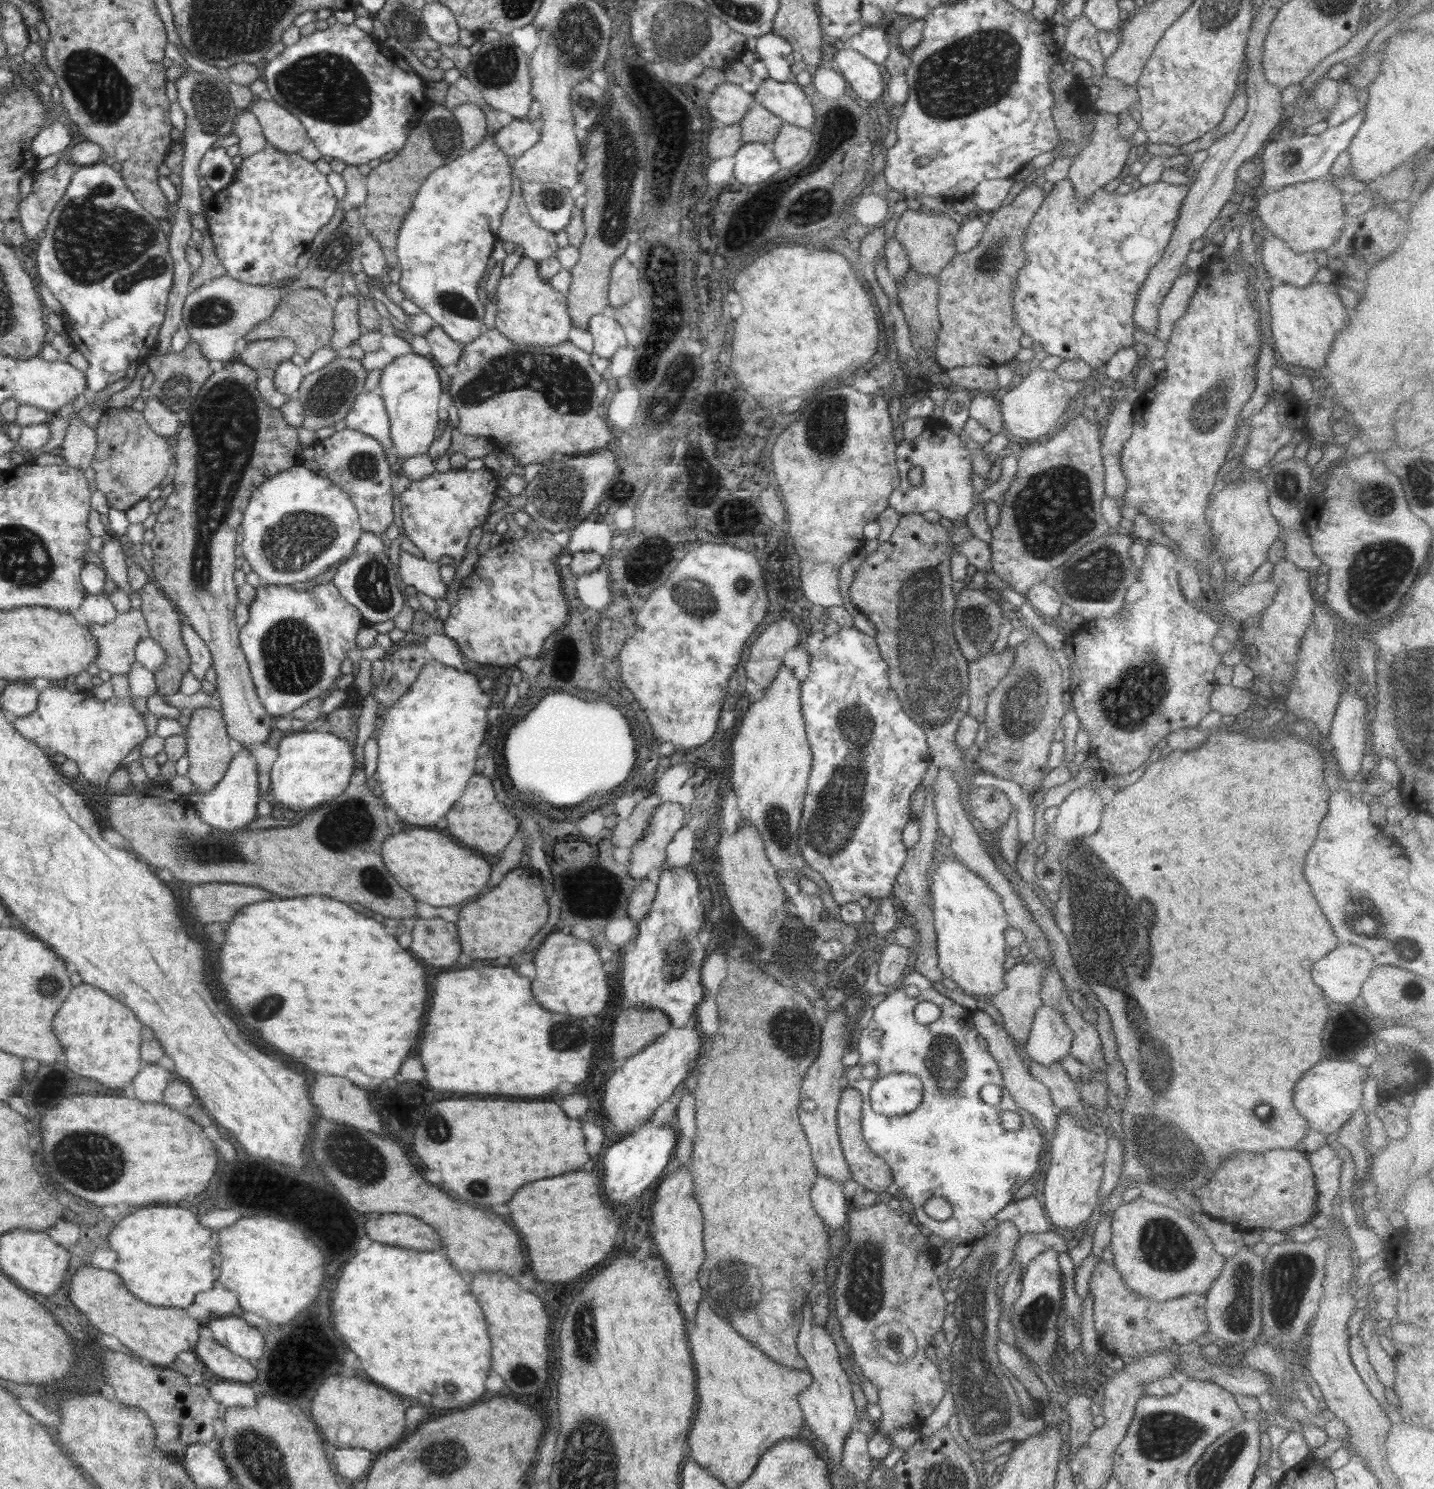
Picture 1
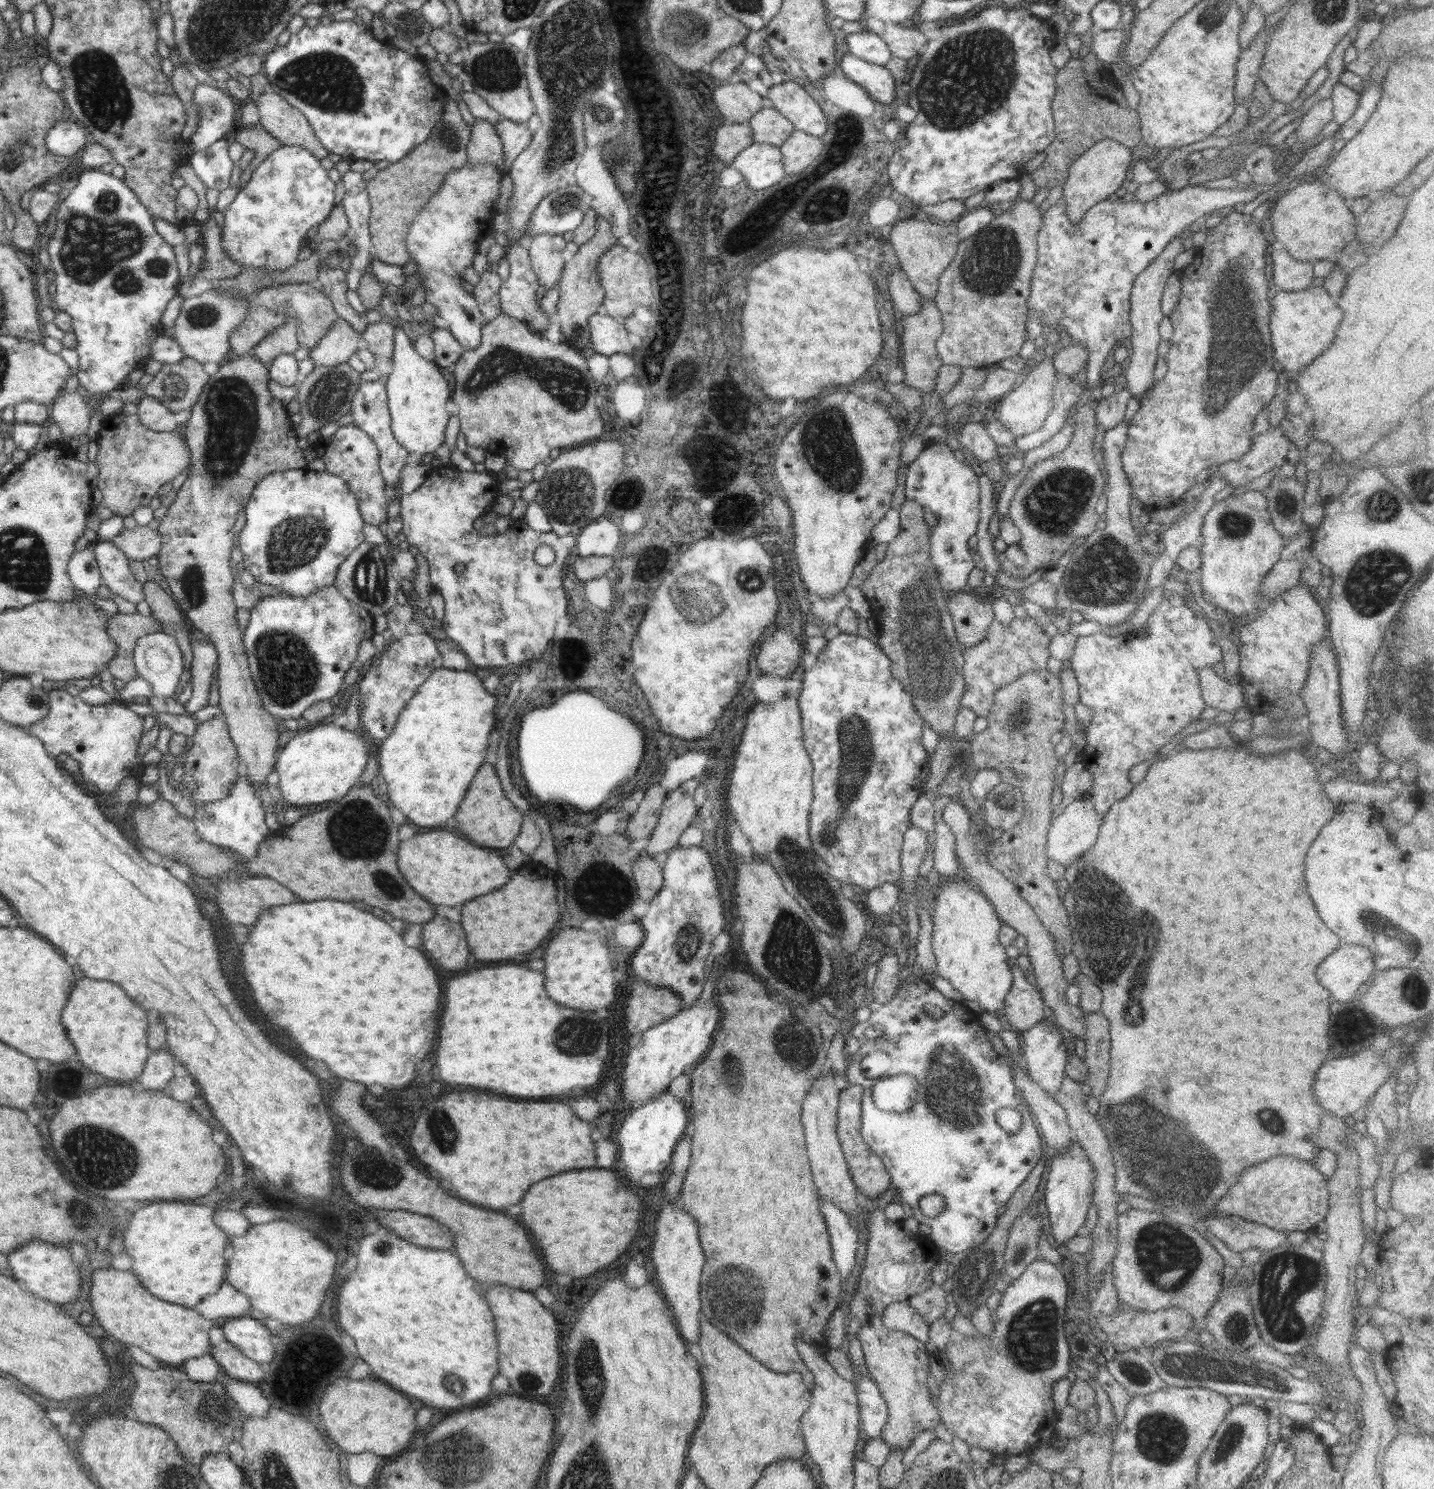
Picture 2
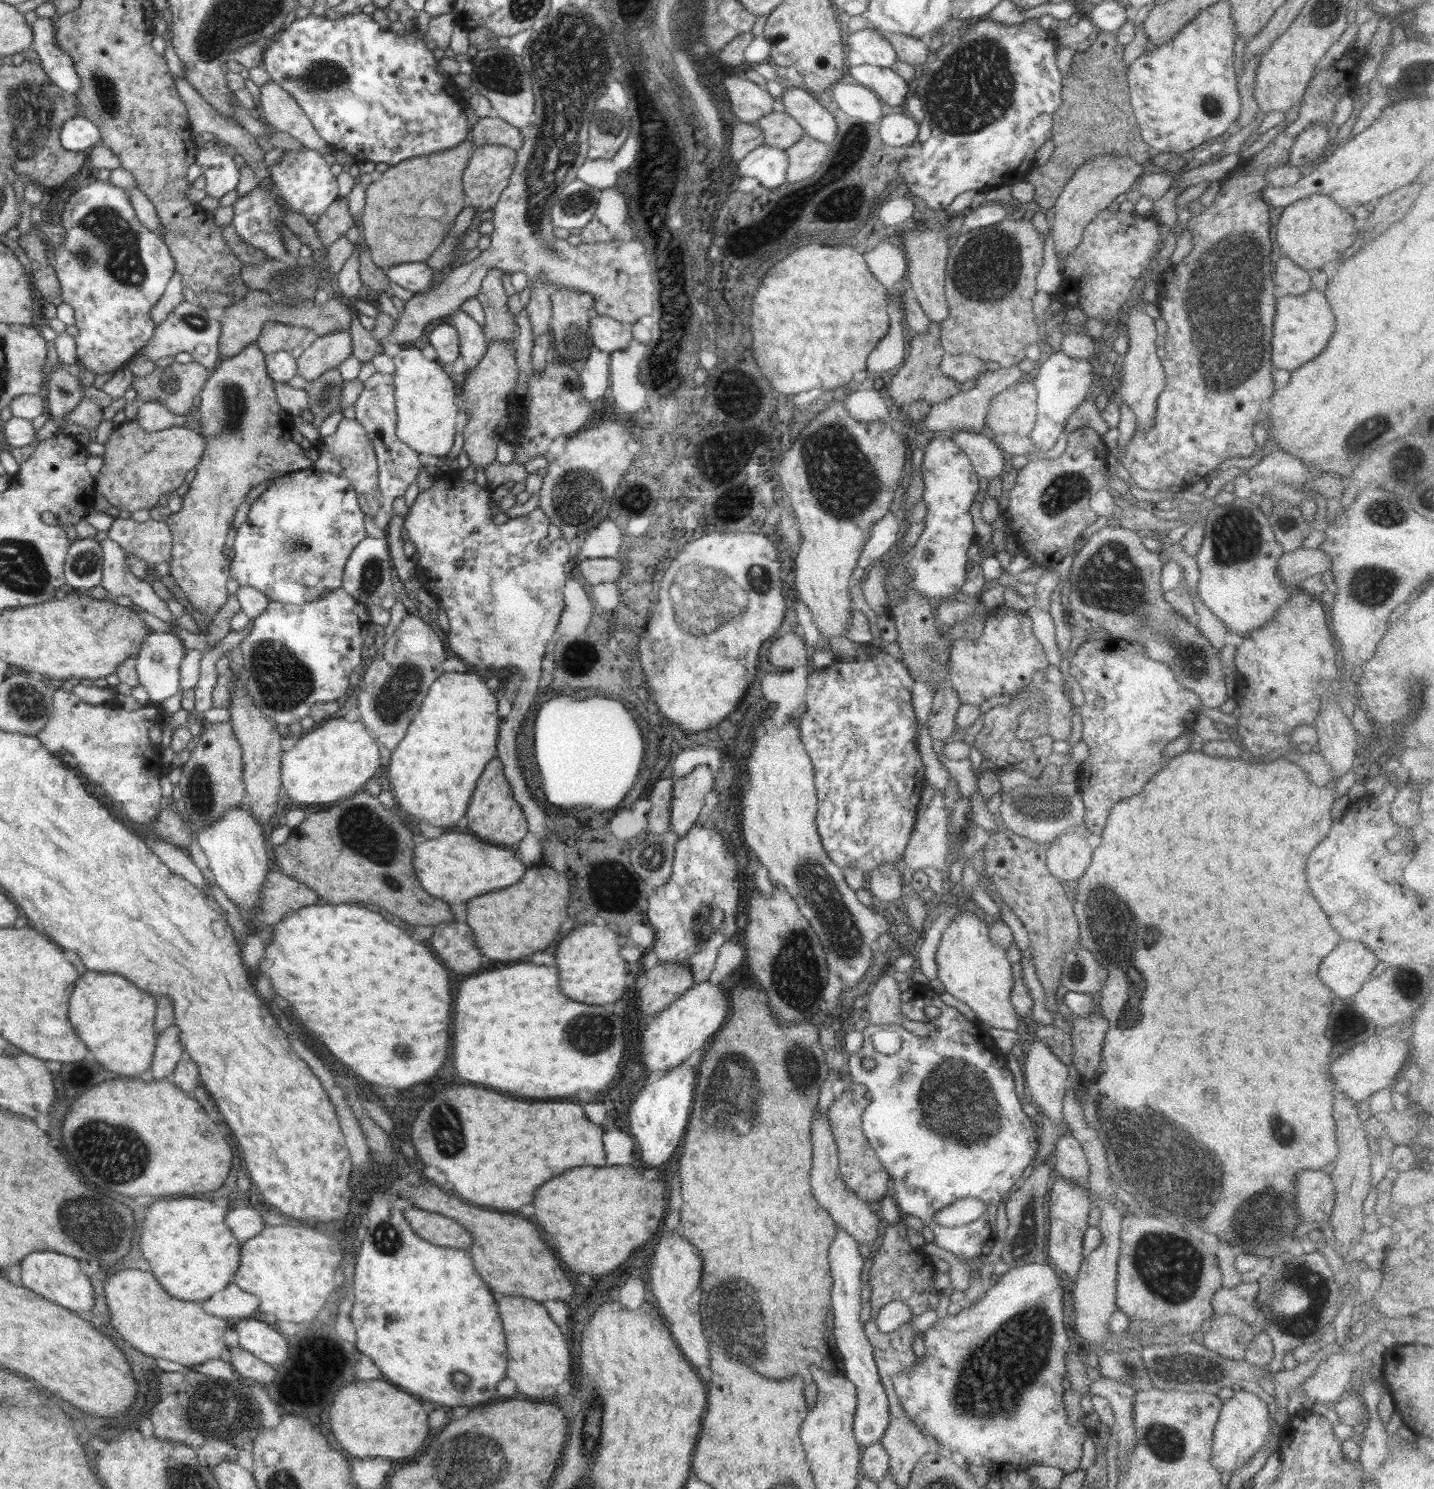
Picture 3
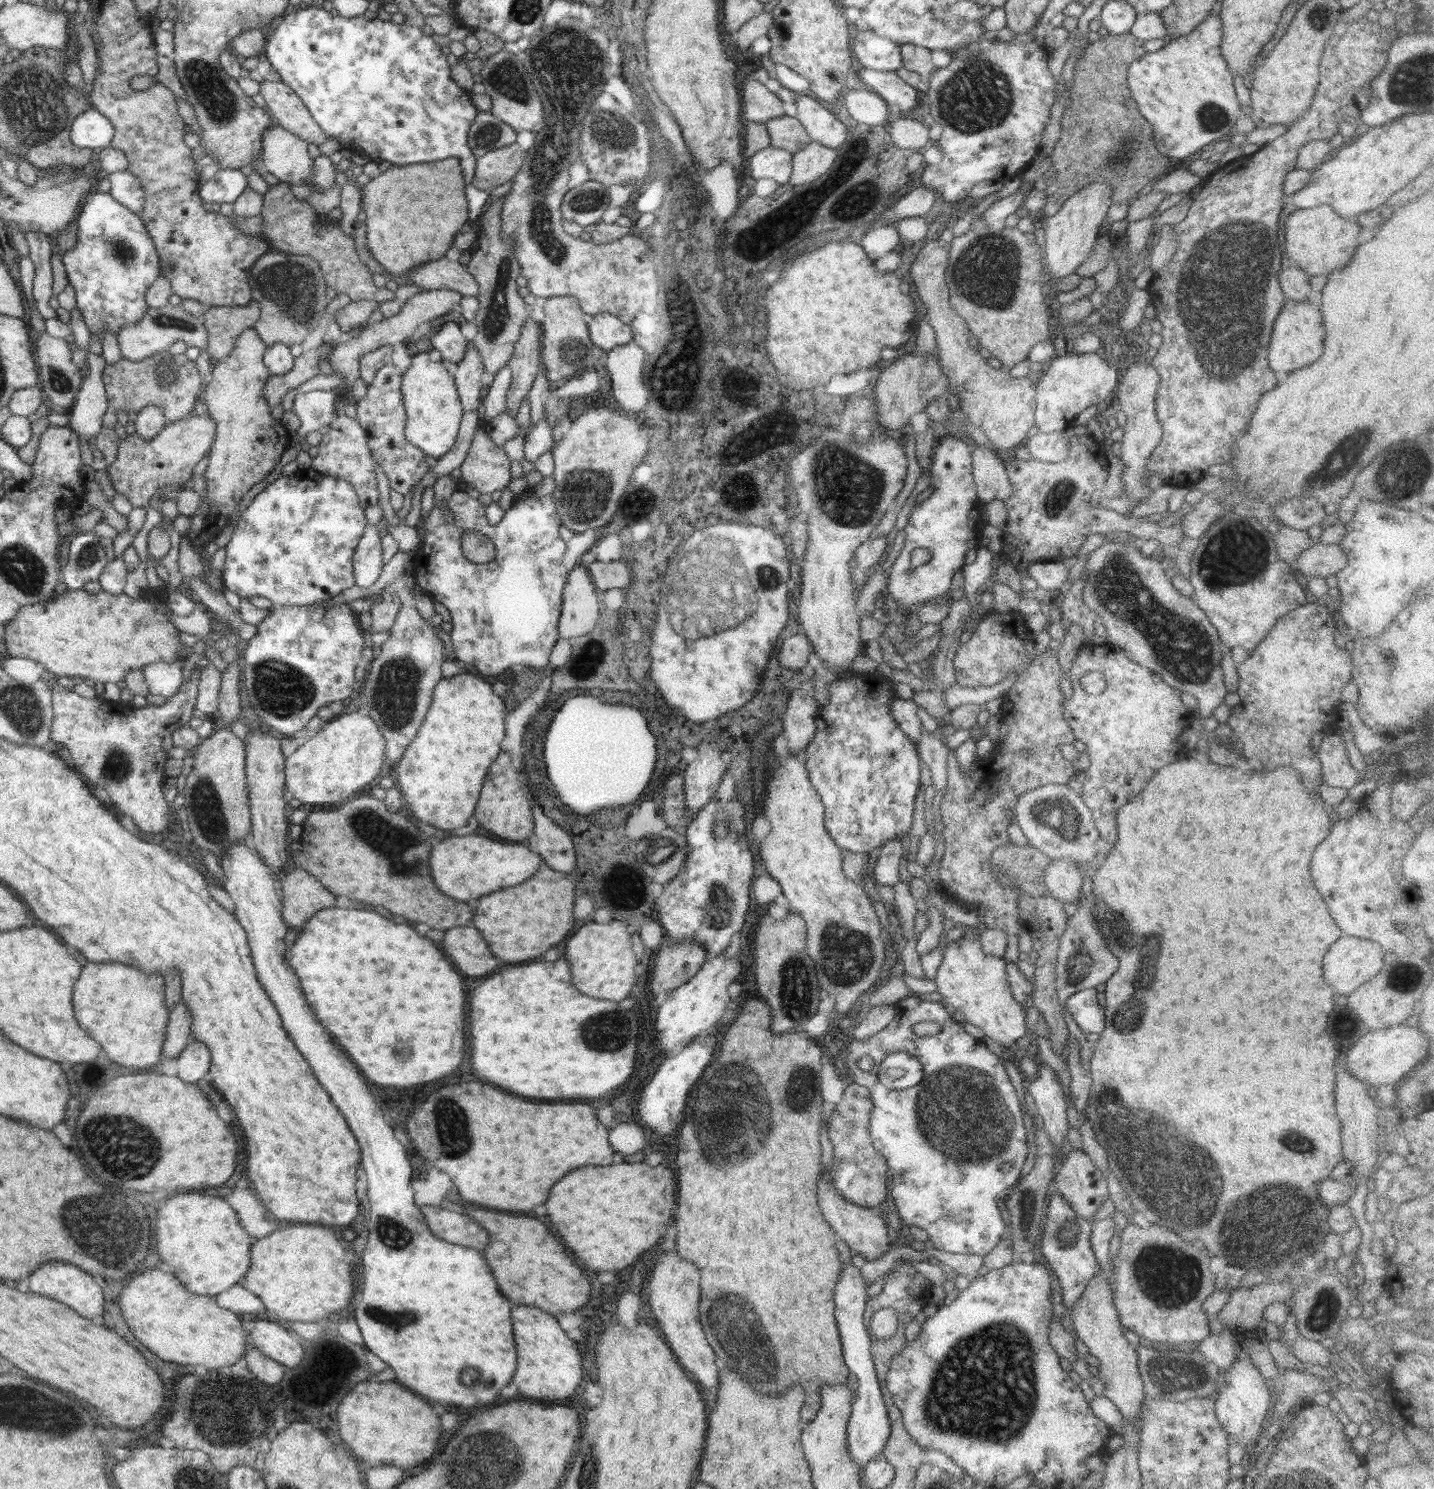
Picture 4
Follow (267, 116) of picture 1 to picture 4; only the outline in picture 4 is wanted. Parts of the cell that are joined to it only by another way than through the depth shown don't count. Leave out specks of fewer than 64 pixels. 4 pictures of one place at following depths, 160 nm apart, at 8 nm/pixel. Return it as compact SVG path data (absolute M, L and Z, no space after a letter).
M265 78L260 82L259 93L266 101L265 109L278 126L308 143L319 145L327 139L327 134L314 121L303 100L285 82Z

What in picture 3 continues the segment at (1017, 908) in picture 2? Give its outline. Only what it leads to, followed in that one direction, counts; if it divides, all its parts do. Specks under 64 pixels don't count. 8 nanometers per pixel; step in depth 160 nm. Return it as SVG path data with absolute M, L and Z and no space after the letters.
M917 721L917 744L922 762L925 766L925 779L931 788L940 790L944 796L944 790L951 779L948 769L939 761L937 754L932 747L932 737L927 725L922 725Z

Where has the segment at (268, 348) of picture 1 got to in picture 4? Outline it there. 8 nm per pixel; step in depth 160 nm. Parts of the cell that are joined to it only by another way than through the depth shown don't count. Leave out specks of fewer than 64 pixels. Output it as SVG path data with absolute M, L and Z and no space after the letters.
M270 251L263 254L250 269L248 284L254 300L260 304L260 319L254 331L266 347L283 343L291 347L301 345L306 336L318 327L318 321L326 317L329 299L320 265L306 255Z

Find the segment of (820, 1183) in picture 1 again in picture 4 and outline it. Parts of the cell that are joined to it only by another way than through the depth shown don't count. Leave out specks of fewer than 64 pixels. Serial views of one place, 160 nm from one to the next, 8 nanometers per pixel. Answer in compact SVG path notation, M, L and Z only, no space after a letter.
M853 1264L843 1266L842 1274L834 1287L835 1321L838 1326L843 1359L849 1372L856 1376L858 1390L856 1400L851 1404L851 1415L847 1424L848 1450L860 1468L874 1457L884 1457L883 1450L891 1433L891 1424L887 1406L877 1379L875 1364L870 1352L871 1340L869 1329L863 1321L865 1309L869 1307L865 1281L861 1270Z

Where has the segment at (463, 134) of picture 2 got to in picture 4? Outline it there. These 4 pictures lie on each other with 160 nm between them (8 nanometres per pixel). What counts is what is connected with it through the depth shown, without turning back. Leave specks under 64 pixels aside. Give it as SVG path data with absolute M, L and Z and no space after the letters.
M448 157L431 163L393 165L361 188L367 245L372 256L391 274L405 276L418 265L447 256L453 238L463 224L468 222L468 205L465 177L459 158Z

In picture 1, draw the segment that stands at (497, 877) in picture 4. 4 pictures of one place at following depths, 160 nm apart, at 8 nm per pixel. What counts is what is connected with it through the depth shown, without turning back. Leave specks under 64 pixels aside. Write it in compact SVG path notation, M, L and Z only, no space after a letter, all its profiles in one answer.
M408 830L388 836L382 844L382 858L396 882L416 900L430 906L456 906L476 896L490 880L490 864L484 858L474 856L448 836L432 830Z

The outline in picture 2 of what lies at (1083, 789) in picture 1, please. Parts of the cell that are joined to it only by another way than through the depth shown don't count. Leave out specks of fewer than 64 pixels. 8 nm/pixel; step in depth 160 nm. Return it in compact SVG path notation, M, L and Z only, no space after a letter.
M1088 795L1062 807L1048 831L1048 856L1064 866L1078 860L1097 841L1100 822Z

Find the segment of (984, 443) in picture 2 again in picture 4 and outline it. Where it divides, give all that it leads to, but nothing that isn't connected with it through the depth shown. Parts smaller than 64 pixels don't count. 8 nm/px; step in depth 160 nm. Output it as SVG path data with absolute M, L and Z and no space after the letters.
M975 448L971 452L973 481L977 498L982 504L992 500L1005 500L1013 493L1006 465L988 448Z

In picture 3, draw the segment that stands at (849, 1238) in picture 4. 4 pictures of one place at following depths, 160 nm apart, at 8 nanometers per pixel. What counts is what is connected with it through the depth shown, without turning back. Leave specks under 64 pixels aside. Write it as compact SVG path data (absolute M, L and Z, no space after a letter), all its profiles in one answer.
M816 1110L813 1114L811 1124L811 1140L812 1140L812 1176L810 1176L810 1184L814 1186L814 1198L818 1200L818 1204L830 1214L832 1220L836 1224L836 1228L844 1229L850 1236L853 1236L858 1244L867 1244L872 1246L875 1244L875 1238L878 1236L878 1224L880 1216L872 1211L866 1201L863 1201L847 1184L844 1184L839 1171L839 1154L833 1137L829 1118L827 1114Z

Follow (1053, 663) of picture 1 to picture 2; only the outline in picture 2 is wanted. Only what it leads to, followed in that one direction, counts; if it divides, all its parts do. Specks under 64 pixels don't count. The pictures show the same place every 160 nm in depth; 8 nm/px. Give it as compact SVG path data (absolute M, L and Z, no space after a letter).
M1048 668L1039 671L1026 671L1014 682L999 688L995 692L994 702L988 716L985 718L986 729L979 733L973 733L966 742L971 753L970 762L975 768L997 770L1002 783L1009 783L1014 787L1018 787L1024 793L1026 816L1022 818L1022 822L1016 823L1011 829L997 833L994 840L992 840L986 857L996 870L1003 872L1003 875L1014 885L1018 894L1032 907L1042 926L1046 927L1047 931L1053 936L1060 960L1064 958L1063 954L1072 953L1072 925L1070 925L1063 899L1058 895L1058 887L1047 871L1046 834L1048 834L1054 816L1054 807L1051 806L1051 793L1055 786L1054 770L1059 762L1050 738L1052 738L1052 734L1061 731L1063 728L1062 702L1060 676L1052 674Z

